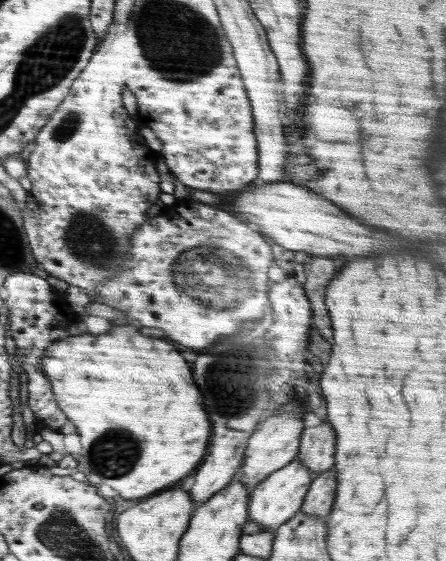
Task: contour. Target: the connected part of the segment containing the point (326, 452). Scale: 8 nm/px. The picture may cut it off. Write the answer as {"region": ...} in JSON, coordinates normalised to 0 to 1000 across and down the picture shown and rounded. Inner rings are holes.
{"region":[[[731,752],[677,768],[666,818],[700,841],[700,854],[749,831],[749,784],[753,777]]]}

